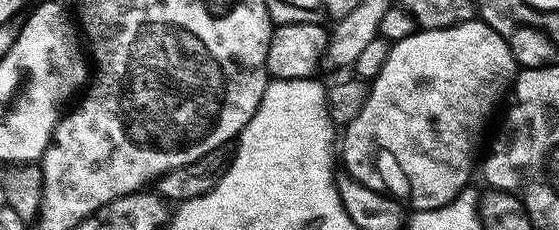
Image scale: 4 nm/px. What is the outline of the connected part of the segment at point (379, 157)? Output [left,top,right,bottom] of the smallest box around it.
[339,19,519,210]

